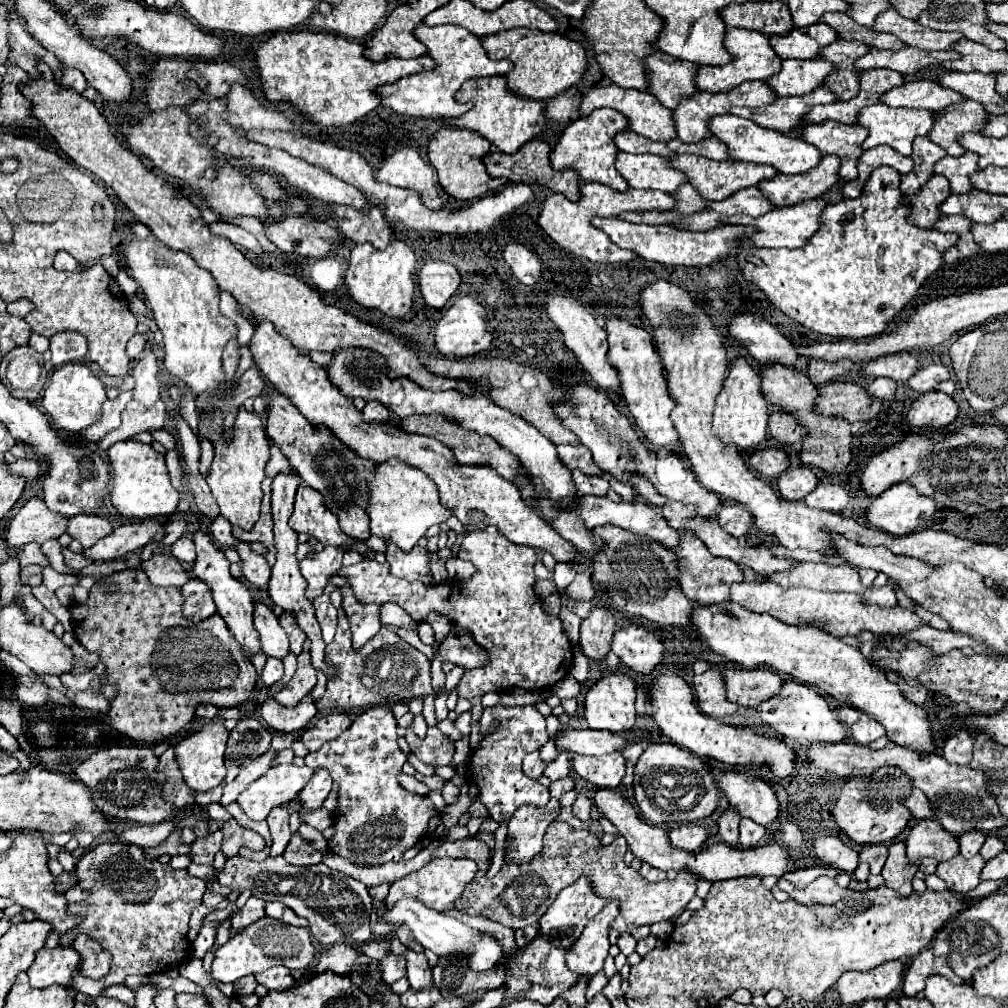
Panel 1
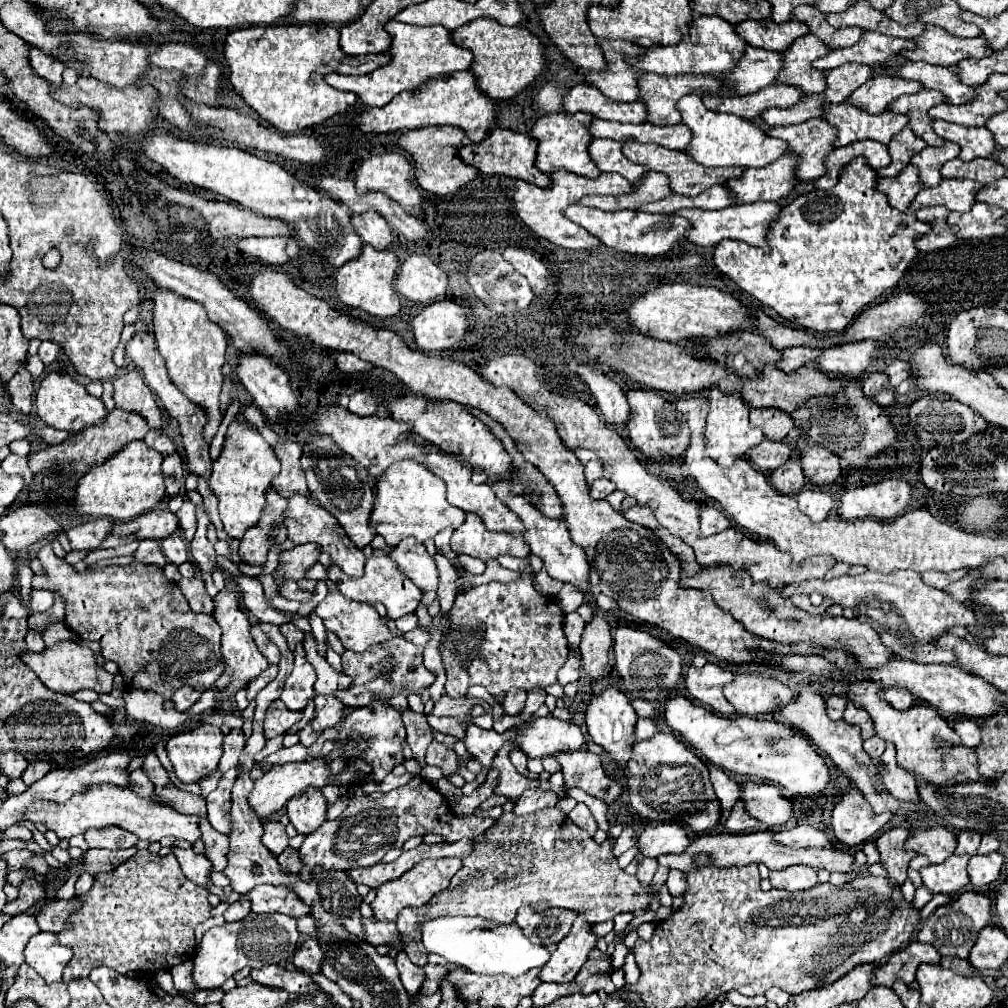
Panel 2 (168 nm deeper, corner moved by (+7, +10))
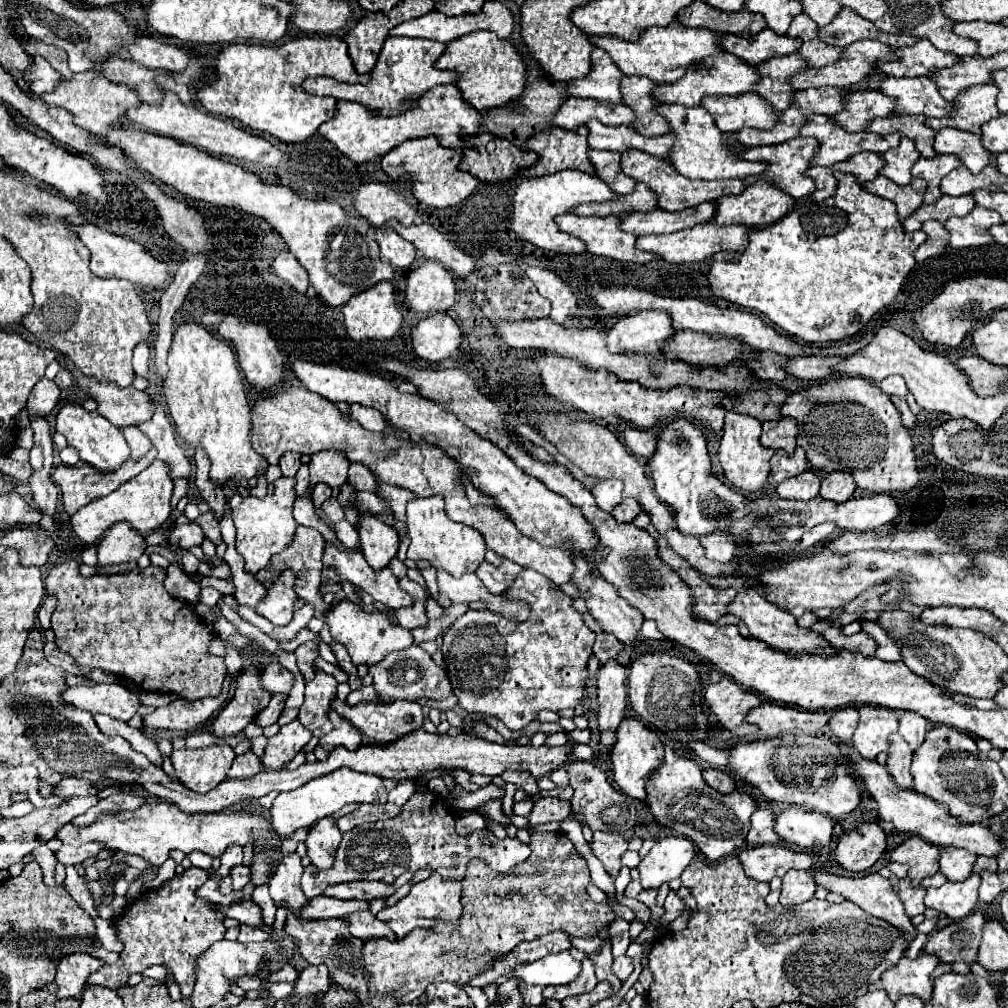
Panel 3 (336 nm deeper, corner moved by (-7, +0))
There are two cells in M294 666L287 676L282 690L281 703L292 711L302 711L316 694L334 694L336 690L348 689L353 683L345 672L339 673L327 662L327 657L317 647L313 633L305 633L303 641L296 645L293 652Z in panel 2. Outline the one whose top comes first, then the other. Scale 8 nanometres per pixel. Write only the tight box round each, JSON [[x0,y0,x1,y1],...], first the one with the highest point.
[[302,633,353,694],[281,642,316,711]]

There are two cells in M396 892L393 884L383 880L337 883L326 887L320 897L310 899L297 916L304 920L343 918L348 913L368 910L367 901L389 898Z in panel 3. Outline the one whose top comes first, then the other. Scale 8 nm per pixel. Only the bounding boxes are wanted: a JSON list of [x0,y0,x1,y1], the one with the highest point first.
[[322,880,396,901],[297,894,370,920]]

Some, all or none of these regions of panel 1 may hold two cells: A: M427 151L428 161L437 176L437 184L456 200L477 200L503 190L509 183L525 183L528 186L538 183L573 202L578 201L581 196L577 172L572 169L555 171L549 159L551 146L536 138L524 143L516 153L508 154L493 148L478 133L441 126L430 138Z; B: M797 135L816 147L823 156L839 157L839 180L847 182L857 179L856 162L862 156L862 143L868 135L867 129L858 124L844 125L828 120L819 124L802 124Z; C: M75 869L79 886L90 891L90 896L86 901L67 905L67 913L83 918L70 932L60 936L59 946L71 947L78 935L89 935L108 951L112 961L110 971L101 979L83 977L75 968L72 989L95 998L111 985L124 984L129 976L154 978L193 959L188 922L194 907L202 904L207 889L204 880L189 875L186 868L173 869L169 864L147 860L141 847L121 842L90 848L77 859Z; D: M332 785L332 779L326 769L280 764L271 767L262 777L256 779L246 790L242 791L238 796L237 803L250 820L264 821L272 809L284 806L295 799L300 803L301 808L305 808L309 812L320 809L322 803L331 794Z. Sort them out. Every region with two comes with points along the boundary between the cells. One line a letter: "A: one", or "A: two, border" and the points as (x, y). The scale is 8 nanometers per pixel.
A: two, border (492, 147), (482, 158), (485, 170), (493, 177), (502, 177), (509, 182)
B: one
C: one
D: two, border (314, 769), (314, 773), (299, 791), (296, 798)

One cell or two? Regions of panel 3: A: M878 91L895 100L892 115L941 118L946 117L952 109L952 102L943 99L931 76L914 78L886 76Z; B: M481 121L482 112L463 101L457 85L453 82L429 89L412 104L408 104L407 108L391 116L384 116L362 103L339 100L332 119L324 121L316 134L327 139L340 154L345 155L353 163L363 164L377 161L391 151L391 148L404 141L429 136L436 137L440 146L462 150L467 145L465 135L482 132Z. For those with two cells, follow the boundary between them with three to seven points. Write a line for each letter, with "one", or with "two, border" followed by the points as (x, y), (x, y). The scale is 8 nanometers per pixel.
A: one
B: one

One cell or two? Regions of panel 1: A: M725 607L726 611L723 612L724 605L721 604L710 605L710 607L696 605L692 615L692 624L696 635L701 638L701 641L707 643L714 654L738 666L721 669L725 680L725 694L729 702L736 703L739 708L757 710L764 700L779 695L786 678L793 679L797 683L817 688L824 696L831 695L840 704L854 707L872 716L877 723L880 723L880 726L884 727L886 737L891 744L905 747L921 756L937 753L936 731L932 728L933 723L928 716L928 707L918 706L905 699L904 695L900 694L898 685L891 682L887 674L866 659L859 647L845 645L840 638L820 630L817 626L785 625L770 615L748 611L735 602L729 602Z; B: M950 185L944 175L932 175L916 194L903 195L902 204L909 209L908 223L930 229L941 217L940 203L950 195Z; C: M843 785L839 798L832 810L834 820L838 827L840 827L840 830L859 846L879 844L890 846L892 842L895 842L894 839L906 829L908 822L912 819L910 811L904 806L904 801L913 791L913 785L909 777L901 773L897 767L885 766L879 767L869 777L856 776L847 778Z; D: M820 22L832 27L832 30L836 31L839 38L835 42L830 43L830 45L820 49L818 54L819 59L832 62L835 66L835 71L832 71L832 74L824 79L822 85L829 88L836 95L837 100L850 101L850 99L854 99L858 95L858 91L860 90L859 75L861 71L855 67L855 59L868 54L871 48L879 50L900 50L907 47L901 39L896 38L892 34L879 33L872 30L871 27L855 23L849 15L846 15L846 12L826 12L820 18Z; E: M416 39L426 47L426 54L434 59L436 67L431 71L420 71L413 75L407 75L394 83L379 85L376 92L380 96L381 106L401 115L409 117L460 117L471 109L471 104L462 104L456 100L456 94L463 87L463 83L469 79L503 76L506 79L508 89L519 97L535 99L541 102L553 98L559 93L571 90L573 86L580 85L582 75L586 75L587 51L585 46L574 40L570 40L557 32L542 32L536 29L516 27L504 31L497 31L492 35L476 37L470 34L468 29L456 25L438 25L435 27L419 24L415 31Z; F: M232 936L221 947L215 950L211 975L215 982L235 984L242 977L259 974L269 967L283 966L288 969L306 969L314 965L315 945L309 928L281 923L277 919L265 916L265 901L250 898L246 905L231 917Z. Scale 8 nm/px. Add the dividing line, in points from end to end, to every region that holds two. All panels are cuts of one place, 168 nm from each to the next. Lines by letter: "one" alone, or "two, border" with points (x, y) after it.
A: two, border (738, 667), (747, 669), (767, 667), (786, 677)
B: one
C: one
D: two, border (839, 39), (863, 42), (871, 47)
E: two, border (481, 38), (481, 46), (491, 58), (506, 58), (511, 62), (512, 68), (503, 76)
F: two, border (265, 916), (248, 926), (232, 933)

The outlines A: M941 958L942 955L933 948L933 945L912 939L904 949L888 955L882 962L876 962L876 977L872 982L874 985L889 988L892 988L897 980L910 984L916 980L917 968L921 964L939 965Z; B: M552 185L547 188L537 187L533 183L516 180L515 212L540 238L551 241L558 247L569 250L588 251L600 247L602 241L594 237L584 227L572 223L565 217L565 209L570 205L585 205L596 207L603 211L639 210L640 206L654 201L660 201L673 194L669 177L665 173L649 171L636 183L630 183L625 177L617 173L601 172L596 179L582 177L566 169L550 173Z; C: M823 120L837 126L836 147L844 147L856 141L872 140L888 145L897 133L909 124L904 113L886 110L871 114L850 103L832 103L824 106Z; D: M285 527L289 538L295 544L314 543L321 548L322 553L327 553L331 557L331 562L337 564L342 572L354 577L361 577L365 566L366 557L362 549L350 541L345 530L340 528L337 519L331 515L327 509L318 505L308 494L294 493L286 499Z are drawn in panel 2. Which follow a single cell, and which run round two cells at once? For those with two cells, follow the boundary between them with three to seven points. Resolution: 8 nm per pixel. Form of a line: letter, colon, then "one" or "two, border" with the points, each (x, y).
A: one
B: two, border (634, 183), (633, 192), (619, 196), (586, 195), (580, 200), (580, 203)
C: one
D: one

